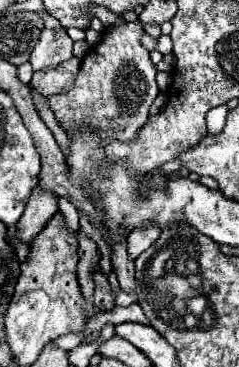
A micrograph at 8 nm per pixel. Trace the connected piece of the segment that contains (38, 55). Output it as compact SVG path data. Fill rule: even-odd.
M43 30L37 46L31 52L31 66L33 70L43 70L49 66L59 66L61 62L69 60L73 48L73 40L67 36L65 30Z

